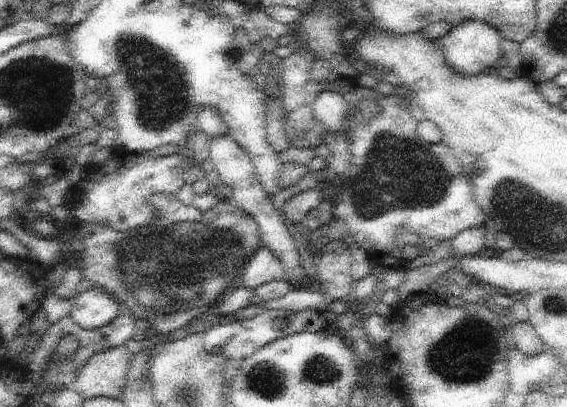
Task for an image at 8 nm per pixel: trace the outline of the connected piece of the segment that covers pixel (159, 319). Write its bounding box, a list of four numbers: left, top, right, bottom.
[81,193,262,334]

